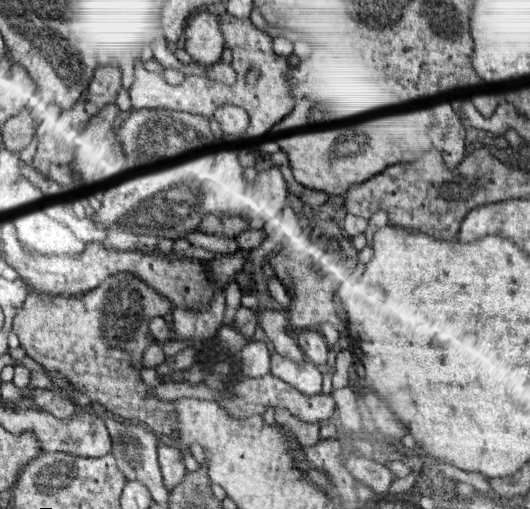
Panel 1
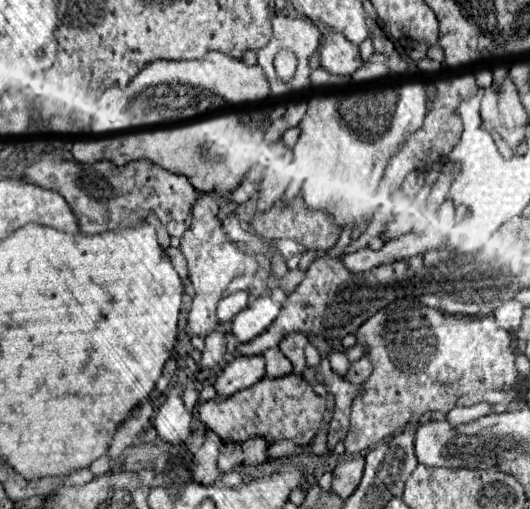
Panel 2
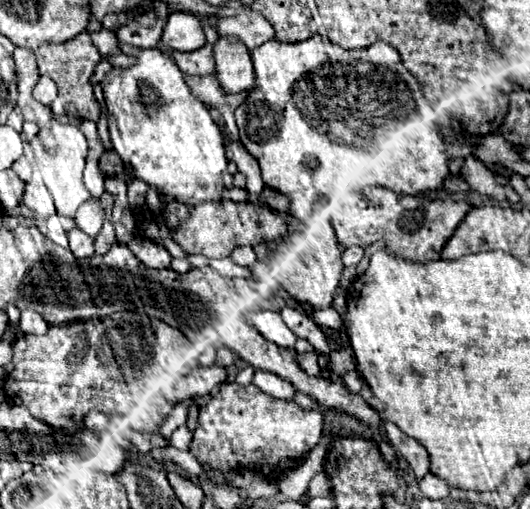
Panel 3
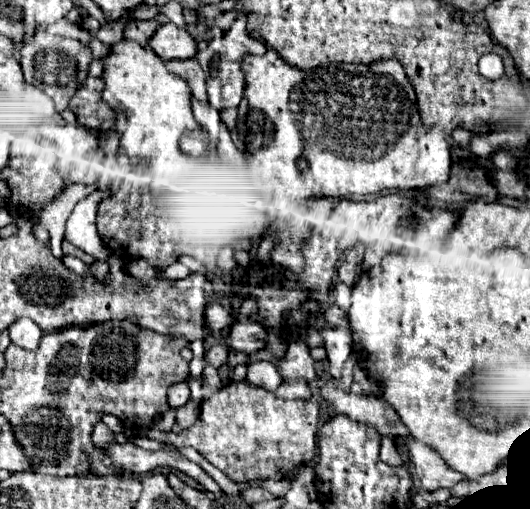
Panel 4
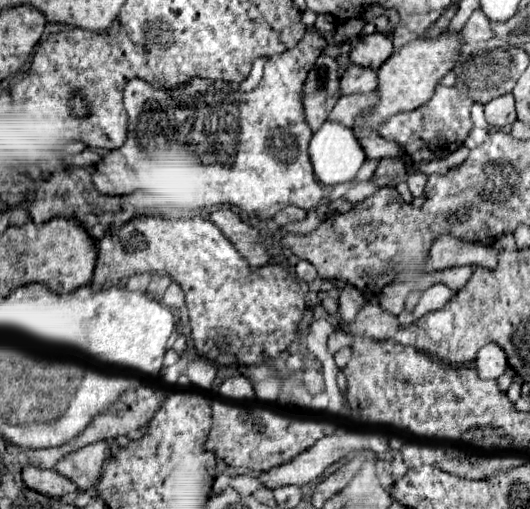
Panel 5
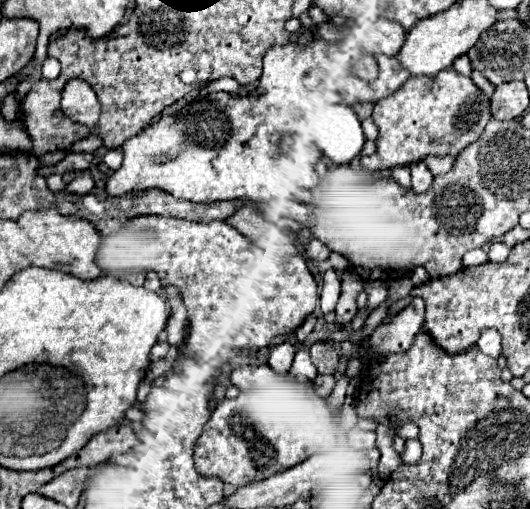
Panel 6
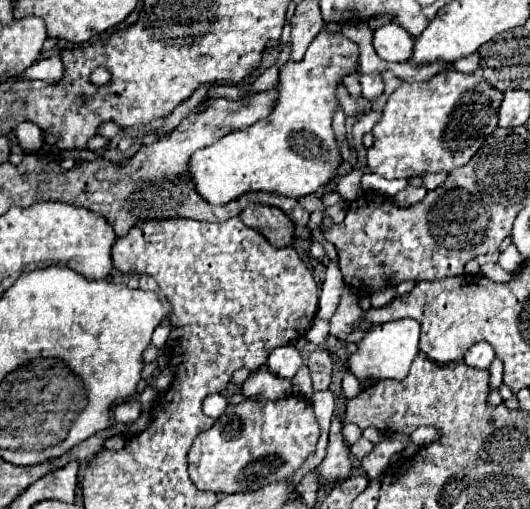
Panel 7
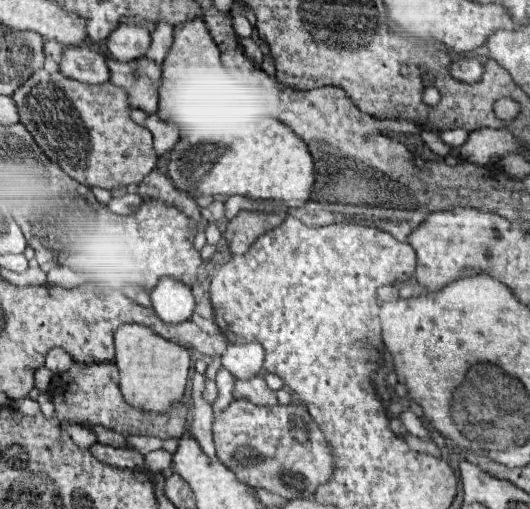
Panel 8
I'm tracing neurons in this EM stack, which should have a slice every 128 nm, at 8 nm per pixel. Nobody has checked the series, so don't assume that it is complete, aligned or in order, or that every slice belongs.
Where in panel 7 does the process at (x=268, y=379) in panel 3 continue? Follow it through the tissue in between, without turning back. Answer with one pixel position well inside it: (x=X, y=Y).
(x=285, y=361)

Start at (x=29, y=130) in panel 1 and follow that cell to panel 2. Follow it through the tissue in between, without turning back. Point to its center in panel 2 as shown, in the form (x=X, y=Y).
(x=511, y=111)

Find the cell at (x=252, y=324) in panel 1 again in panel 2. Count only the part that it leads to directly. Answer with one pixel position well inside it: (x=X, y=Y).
(x=294, y=347)

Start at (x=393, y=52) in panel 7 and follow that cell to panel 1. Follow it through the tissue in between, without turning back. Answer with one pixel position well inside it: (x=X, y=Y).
(x=202, y=40)

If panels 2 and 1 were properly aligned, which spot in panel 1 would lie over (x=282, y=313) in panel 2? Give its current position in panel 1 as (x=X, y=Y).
(x=243, y=308)

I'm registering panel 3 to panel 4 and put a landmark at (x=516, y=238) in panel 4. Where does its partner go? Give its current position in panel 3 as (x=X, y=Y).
(x=506, y=241)

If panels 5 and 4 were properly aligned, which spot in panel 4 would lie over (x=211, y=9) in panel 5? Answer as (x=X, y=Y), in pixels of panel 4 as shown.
(x=322, y=2)

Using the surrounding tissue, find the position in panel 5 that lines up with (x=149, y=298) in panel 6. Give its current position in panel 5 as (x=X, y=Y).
(x=149, y=312)

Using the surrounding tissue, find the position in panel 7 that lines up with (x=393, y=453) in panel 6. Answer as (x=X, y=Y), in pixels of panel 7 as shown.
(x=390, y=459)

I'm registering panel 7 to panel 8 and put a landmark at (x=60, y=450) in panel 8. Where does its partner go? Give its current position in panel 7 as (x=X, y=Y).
(x=469, y=450)

